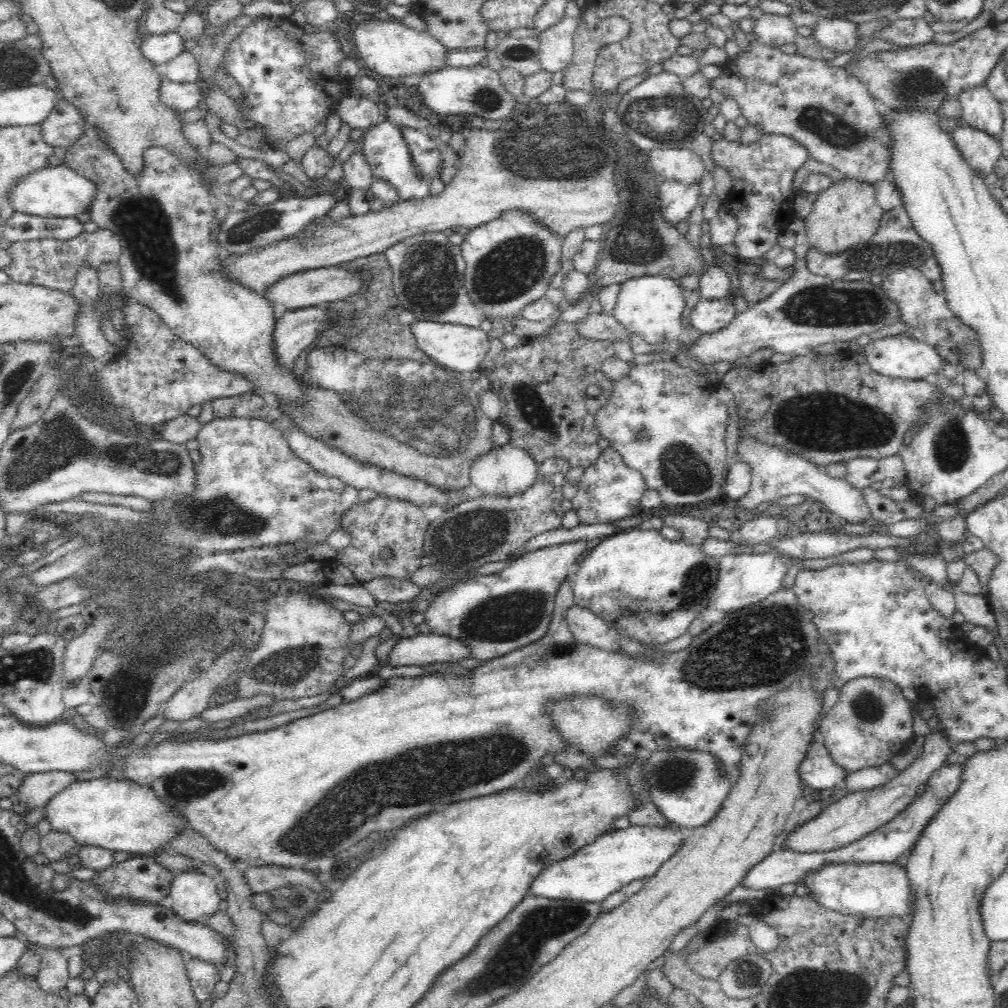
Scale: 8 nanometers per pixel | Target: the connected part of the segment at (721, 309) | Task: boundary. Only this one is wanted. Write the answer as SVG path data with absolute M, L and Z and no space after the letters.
M732 296L719 300L700 299L698 304L692 307L691 325L700 330L701 334L710 334L728 326L737 315L731 299Z

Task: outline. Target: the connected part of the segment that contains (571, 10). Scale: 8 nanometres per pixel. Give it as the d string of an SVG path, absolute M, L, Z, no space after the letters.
M569 4L564 16L539 34L540 68L548 72L558 72L568 66L573 56L573 35L578 27L578 6Z

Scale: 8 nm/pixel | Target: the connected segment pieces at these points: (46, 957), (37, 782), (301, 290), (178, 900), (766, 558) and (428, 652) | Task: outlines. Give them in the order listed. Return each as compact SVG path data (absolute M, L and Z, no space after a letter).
M40 949L41 965L35 979L46 993L66 988L69 979L68 959L60 949Z
M51 771L26 775L22 786L18 788L15 797L25 807L34 809L45 806L48 801L62 790L76 784L74 773L64 771Z
M325 267L294 272L290 276L284 276L276 280L263 294L270 301L272 308L280 306L283 310L293 311L306 307L321 306L338 300L346 299L348 296L359 294L363 288L362 275L350 273L342 268Z
M196 868L182 870L172 880L167 902L180 918L201 922L218 910L222 898L216 881L211 873Z
M776 549L761 553L726 553L719 557L718 561L719 577L709 606L724 613L738 610L748 604L754 604L754 602L760 601L782 588L782 583L790 568L788 557L779 551L776 552Z
M418 633L398 638L384 663L390 667L414 666L419 671L422 665L430 662L444 663L468 656L468 647L460 641L432 633Z

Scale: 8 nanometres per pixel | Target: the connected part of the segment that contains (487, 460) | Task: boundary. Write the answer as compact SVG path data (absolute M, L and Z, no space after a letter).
M509 442L502 446L495 446L486 454L480 454L470 466L470 482L484 495L514 496L520 495L536 480L539 464L526 450L516 448Z

